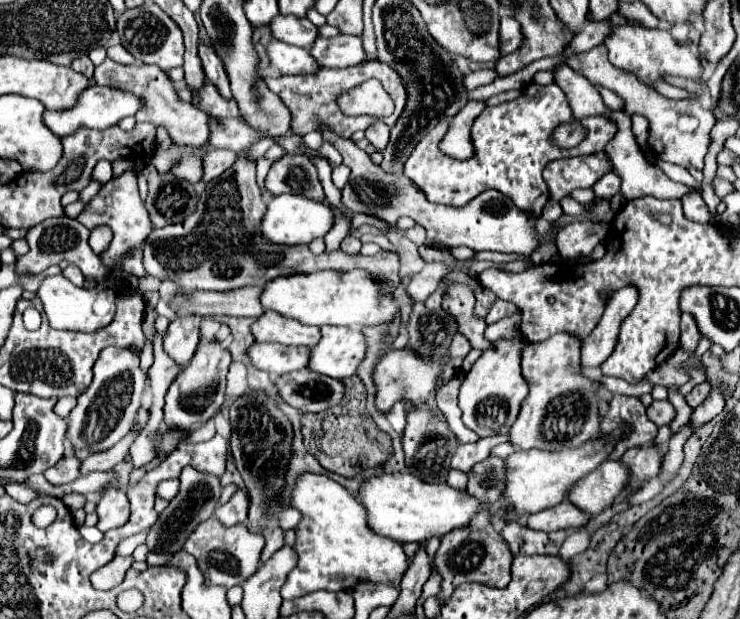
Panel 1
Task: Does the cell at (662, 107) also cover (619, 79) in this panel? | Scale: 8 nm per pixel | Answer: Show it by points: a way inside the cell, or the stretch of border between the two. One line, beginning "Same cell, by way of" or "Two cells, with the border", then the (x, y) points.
Same cell, by way of (638, 101)

